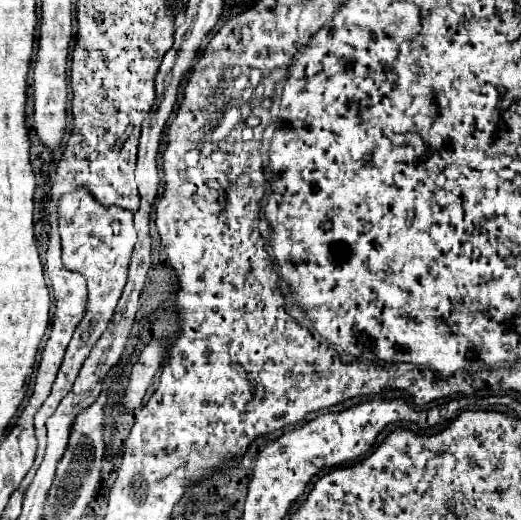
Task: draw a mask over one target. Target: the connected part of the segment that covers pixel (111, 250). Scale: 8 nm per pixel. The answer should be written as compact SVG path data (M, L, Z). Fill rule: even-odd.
M86 189L66 193L60 201L58 215L60 215L60 237L62 237L62 263L66 269L80 273L86 279L88 301L86 301L86 313L84 313L82 321L78 323L70 345L66 347L66 355L64 355L64 361L56 375L56 381L52 385L52 391L34 417L34 431L36 431L36 439L38 439L38 453L36 453L34 467L38 467L38 463L42 461L42 455L46 449L46 419L54 413L60 399L72 389L74 379L76 379L84 359L88 357L88 353L92 351L96 341L102 337L102 333L106 331L106 325L110 323L110 317L116 309L120 295L122 295L130 253L136 245L136 231L132 225L134 213L128 209L114 207L114 205L112 207L98 205L94 201L94 197L90 197L90 193L86 193Z

